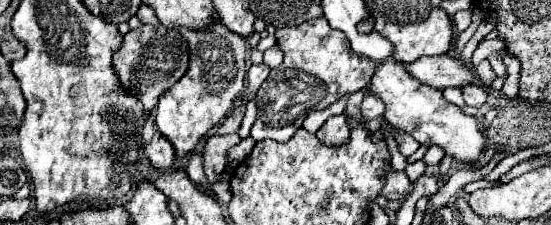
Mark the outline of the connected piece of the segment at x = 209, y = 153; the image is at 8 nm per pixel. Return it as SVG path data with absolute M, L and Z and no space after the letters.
M238 134L208 138L204 146L204 172L210 184L214 184L222 174L222 170L226 168L226 150L236 146L238 142L240 142Z

